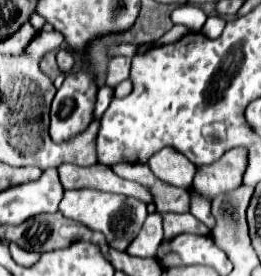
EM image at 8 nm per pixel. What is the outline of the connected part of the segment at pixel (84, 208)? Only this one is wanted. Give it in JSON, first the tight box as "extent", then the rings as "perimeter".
{"extent":[59,189,147,251],"perimeter":[[[79,189],[79,191],[65,191],[59,211],[77,223],[83,223],[91,231],[99,231],[105,235],[109,247],[125,251],[129,243],[133,241],[135,233],[131,231],[131,223],[143,223],[147,217],[147,207],[145,203],[139,203],[137,199],[123,197],[123,195],[113,195],[113,193],[103,193],[103,191],[93,191],[93,189]]]}

